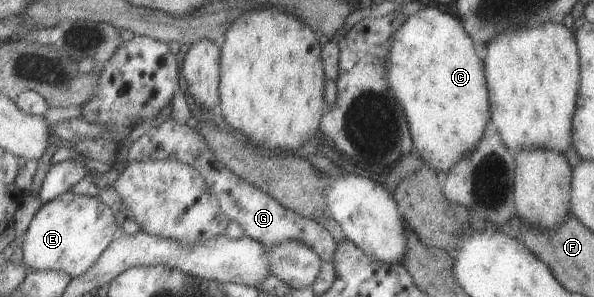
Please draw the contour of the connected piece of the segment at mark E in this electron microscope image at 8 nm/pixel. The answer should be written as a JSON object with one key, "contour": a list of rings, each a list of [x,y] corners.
{"contour":[[[68,190],[43,203],[27,225],[22,244],[22,262],[33,271],[60,270],[70,278],[83,274],[118,234],[112,207],[98,198]]]}

